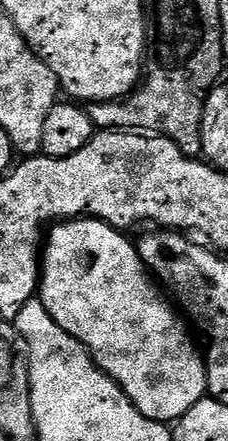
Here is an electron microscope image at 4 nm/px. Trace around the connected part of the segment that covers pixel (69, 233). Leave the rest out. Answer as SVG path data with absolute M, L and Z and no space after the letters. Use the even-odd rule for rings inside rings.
M81 217L55 224L47 232L46 246L42 251L38 297L46 305L50 317L54 317L54 321L58 321L58 325L62 325L70 337L77 339L92 354L98 366L119 383L128 400L147 419L172 425L199 399L205 398L208 364L201 348L199 351L195 341L188 336L189 324L183 318L176 319L172 312L173 304L158 286L157 280L146 270L137 244L133 240L131 243L128 238L125 232L117 231L101 219Z

